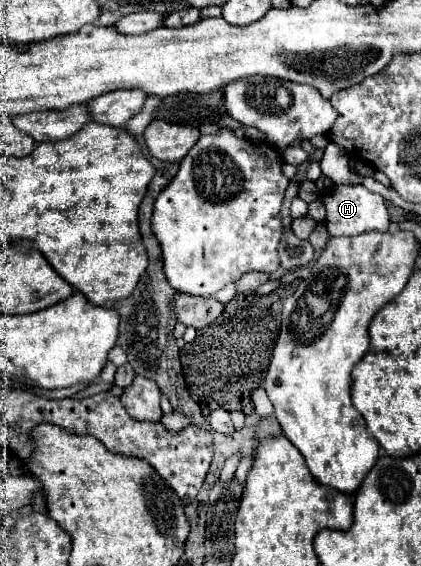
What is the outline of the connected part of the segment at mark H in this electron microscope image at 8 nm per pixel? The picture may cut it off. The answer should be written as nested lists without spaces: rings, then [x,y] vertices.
[[[335,185],[331,191],[327,191],[321,197],[323,205],[325,205],[325,223],[327,223],[327,231],[333,237],[341,237],[341,235],[359,235],[365,231],[387,231],[389,227],[389,213],[387,213],[387,205],[385,199],[379,193],[371,193],[367,191],[363,185]]]

